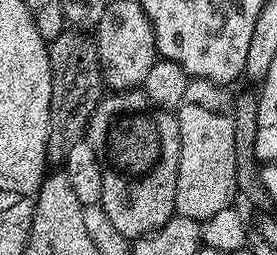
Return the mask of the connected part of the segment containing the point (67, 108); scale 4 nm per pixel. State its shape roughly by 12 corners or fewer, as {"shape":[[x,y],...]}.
{"shape":[[85,31],[49,41],[46,159],[65,165],[104,95]]}

